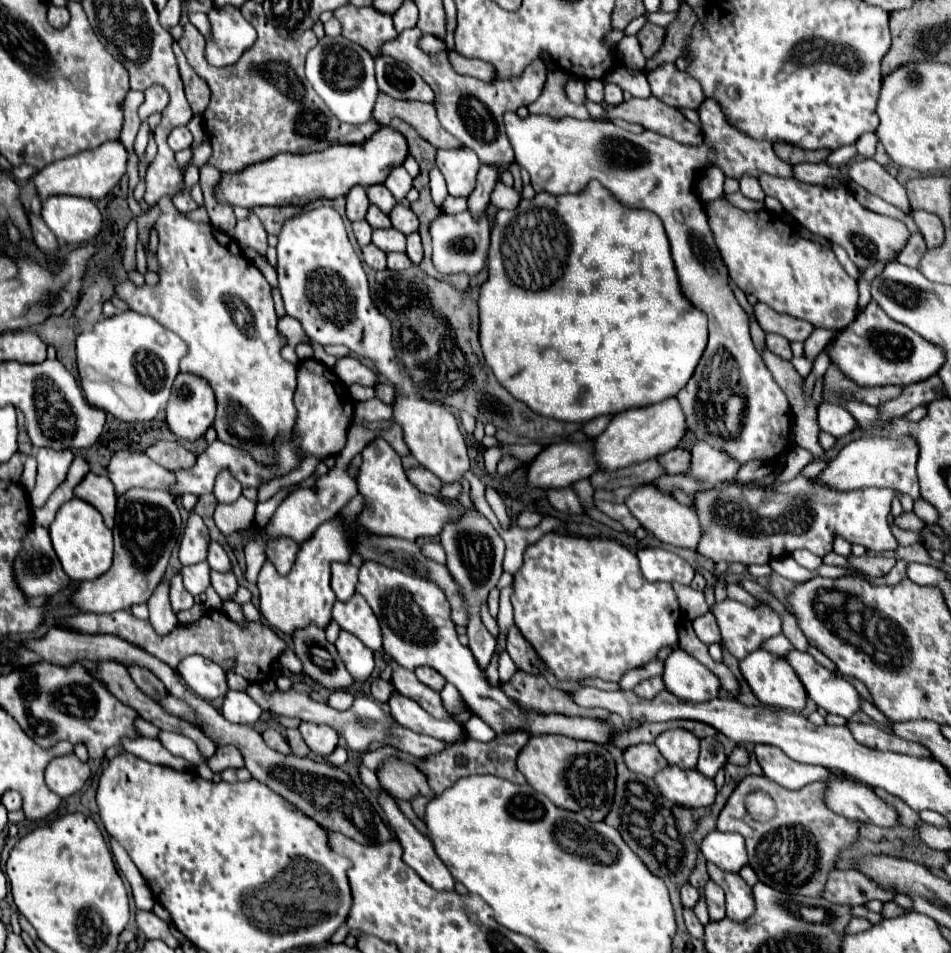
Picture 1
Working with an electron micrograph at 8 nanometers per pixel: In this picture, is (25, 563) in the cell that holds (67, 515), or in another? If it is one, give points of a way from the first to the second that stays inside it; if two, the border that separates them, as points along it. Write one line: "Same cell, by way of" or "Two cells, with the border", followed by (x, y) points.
Two cells, with the border (48, 529), (56, 556), (58, 556), (64, 572), (71, 581)

